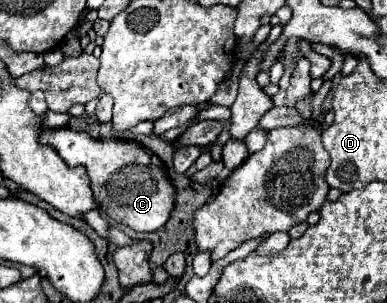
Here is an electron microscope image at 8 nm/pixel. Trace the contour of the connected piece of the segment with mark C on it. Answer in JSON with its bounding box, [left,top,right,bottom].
[43,128,175,232]

